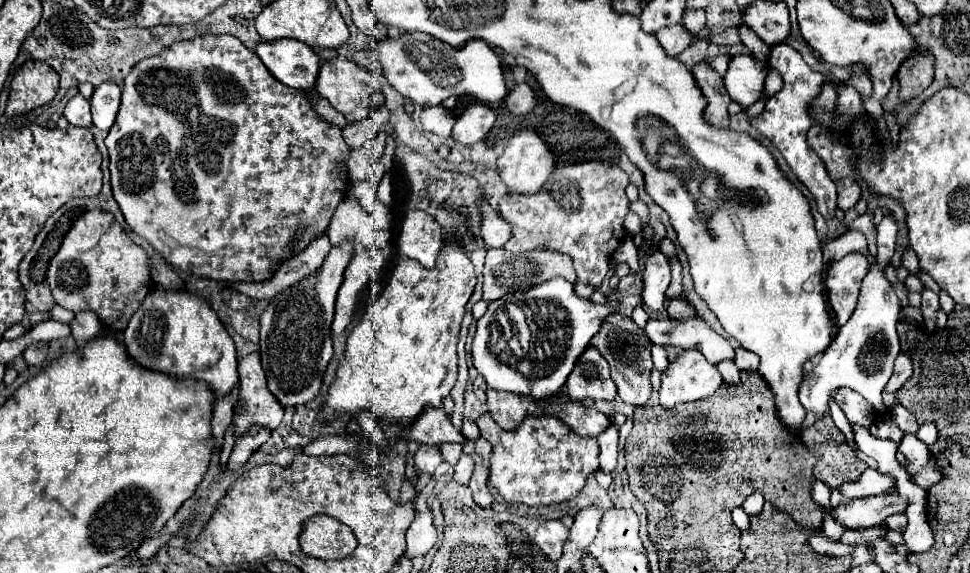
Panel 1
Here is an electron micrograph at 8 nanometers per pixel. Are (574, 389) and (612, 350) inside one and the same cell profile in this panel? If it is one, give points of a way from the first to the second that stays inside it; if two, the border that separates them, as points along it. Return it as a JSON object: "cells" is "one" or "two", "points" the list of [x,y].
{"cells":"two","points":[[590,345],[594,346],[608,362],[610,375],[617,387],[618,395]]}

